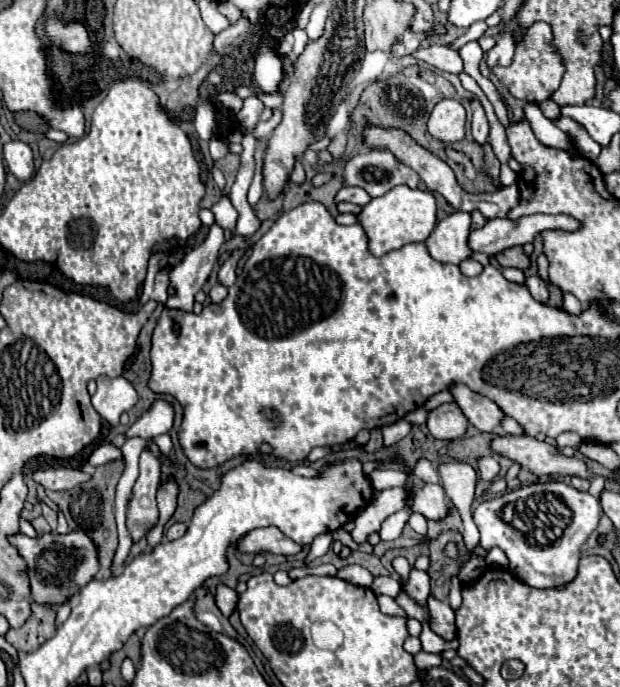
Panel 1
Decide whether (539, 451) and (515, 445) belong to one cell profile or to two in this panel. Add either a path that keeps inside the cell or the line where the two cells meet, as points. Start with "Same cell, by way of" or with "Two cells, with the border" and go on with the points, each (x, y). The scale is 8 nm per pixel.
Same cell, by way of (527, 441)

